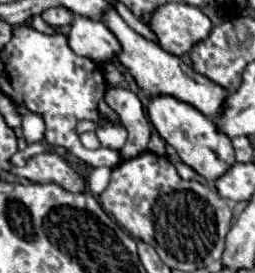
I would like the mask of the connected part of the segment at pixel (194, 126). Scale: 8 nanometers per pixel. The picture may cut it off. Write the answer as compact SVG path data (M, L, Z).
M157 95L157 97L149 99L147 113L149 113L153 127L159 131L159 135L171 147L175 147L181 161L187 163L189 167L193 167L207 181L217 181L235 163L231 139L227 135L223 135L217 129L217 125L209 117L205 117L201 111L197 111L193 105L183 103L171 95Z

